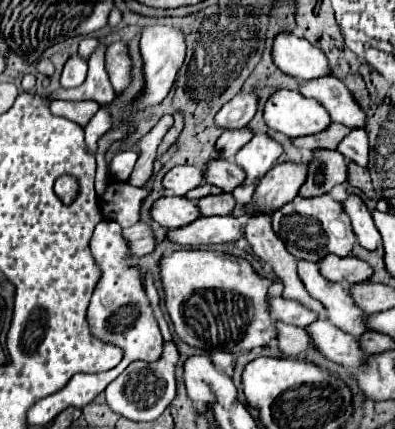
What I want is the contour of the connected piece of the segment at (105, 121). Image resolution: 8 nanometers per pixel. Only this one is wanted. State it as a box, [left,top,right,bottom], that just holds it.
[85,111,111,155]

